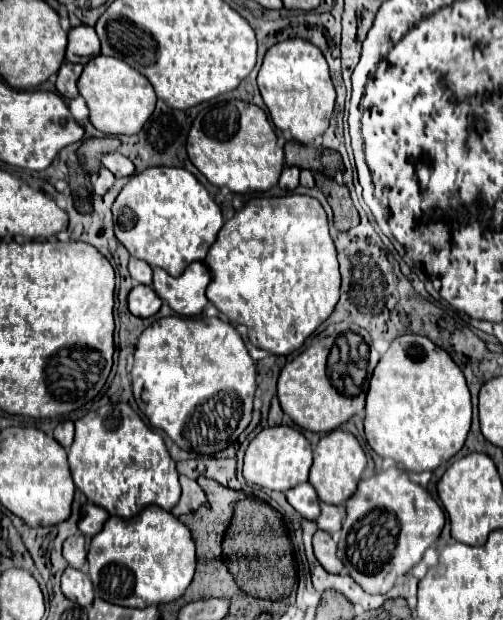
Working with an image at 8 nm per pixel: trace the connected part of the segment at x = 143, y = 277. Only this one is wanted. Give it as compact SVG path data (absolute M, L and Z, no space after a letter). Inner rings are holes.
M131 258L129 260L129 274L135 282L139 284L151 284L151 266L143 260L137 260L137 258Z

